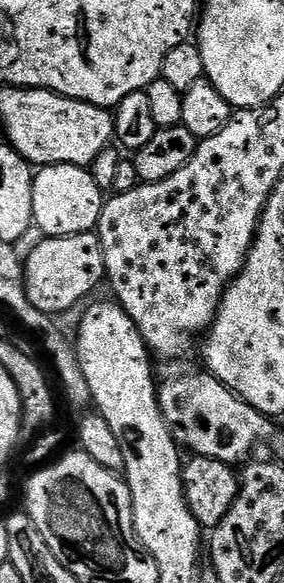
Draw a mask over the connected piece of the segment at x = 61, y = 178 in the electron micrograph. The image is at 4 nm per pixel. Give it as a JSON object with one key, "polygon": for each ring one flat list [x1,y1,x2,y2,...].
{"polygon":[[43,166,33,175,33,224,42,230,44,237,58,238,96,231,105,203,99,184,95,184,92,173,84,166]]}

